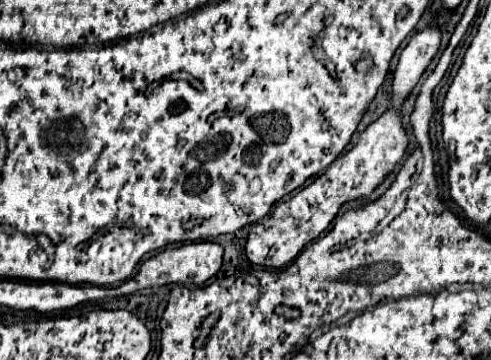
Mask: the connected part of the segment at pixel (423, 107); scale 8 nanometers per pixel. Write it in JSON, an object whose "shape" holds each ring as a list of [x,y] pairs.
{"shape":[[[448,47],[444,51],[444,55],[438,61],[438,67],[434,69],[434,73],[426,79],[426,83],[422,85],[422,91],[418,95],[416,101],[416,109],[410,117],[412,127],[416,129],[416,139],[418,139],[418,153],[420,157],[432,157],[432,149],[430,149],[430,137],[428,137],[428,127],[430,127],[430,119],[434,115],[434,103],[432,103],[432,91],[438,85],[438,81],[444,77],[448,65],[450,65],[450,53],[452,49]]]}

